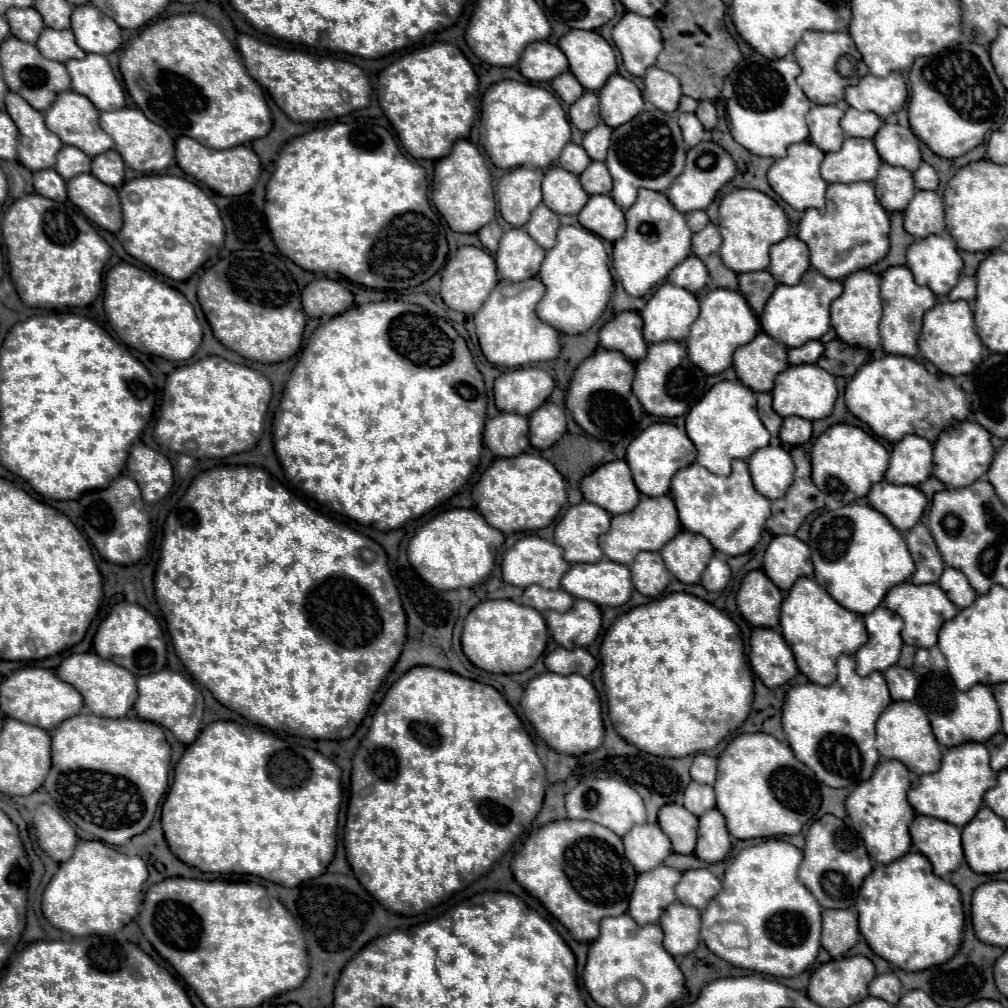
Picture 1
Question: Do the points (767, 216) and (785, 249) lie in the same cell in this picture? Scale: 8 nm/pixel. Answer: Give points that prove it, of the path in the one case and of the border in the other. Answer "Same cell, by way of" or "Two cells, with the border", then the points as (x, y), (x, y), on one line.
Two cells, with the border (768, 269), (770, 248), (774, 244), (776, 244), (776, 242), (780, 242), (780, 240), (784, 240), (784, 238), (787, 238), (791, 233)

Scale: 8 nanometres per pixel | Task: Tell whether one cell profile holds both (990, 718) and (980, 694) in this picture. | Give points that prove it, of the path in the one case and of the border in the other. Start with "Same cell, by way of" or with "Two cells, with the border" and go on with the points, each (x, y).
Same cell, by way of (991, 717)

